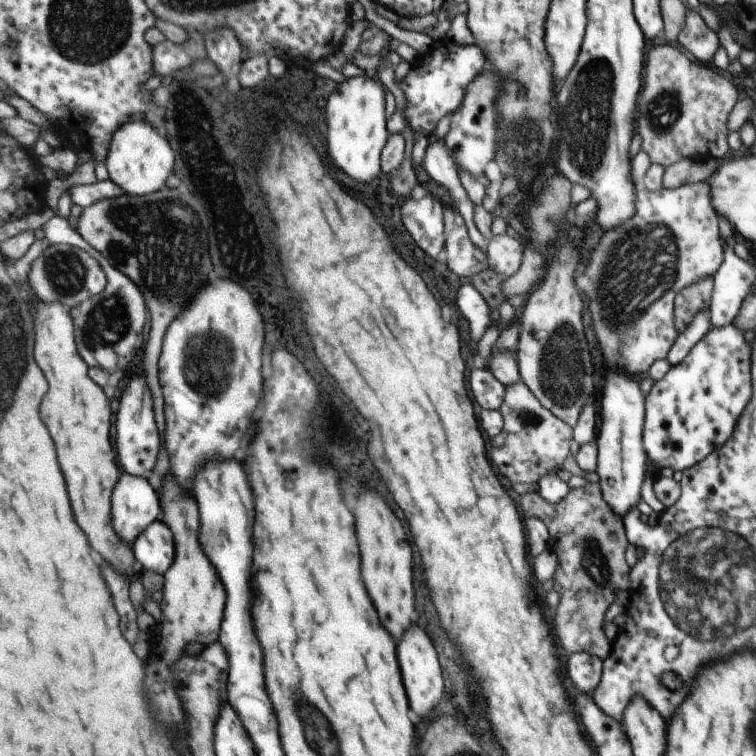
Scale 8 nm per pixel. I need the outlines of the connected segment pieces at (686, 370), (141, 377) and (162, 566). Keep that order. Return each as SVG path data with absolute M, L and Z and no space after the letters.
M733 322L729 326L723 326L719 330L709 330L691 350L689 354L681 360L681 364L677 366L671 366L671 370L661 378L661 382L655 382L647 394L647 422L645 422L645 432L643 432L643 448L647 450L647 456L651 458L651 462L661 468L661 472L675 472L675 470L681 470L685 472L687 468L693 468L695 464L701 464L707 456L711 456L713 452L717 452L723 444L727 444L727 440L733 436L733 432L737 430L737 422L743 414L743 410L747 408L751 396L753 396L753 384L751 384L751 354L749 354L749 348L743 340L743 332L739 328L733 326Z
M139 368L135 378L129 382L127 390L121 394L119 418L117 418L117 448L119 448L119 462L123 470L133 476L149 476L155 470L159 450L163 446L163 434L157 426L157 412L155 412L155 396L149 386L147 368Z
M163 520L151 524L151 528L147 528L147 532L143 532L133 546L141 570L165 576L175 564L177 558L175 532Z

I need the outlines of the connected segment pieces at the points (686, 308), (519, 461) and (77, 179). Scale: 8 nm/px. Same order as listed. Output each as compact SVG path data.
M707 276L695 284L683 288L675 298L675 320L679 320L679 334L687 330L693 318L699 312L709 312L711 294L713 294L713 276Z
M521 380L513 386L505 386L505 390L507 394L499 408L505 426L503 432L491 440L491 460L495 460L495 468L499 468L499 474L503 474L509 482L537 484L543 474L549 474L563 462L563 458L567 458L571 428L547 410L539 398L521 384Z
M81 158L75 170L67 176L67 180L51 180L45 190L45 206L57 212L57 202L59 196L69 190L71 186L81 186L81 184L97 184L97 174L95 174L95 160L91 158Z

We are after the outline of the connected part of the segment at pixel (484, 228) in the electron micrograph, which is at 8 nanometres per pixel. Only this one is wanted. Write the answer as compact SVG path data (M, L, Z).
M457 170L459 174L459 180L461 180L461 186L465 188L465 192L467 192L467 196L469 196L469 200L473 202L473 224L475 224L475 228L479 230L479 234L483 236L483 240L485 242L489 242L491 238L493 238L493 234L491 234L491 222L493 222L493 214L489 214L489 212L485 212L485 208L481 206L481 198L483 198L483 194L485 194L485 188L483 188L483 184L479 184L477 182L477 178L473 178L469 172L465 172L465 170Z

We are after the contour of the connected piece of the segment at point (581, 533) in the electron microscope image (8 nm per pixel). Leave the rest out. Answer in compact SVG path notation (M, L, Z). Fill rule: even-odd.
M597 482L585 484L585 488L571 488L565 500L555 506L545 502L537 492L521 496L519 506L525 516L543 520L549 528L549 546L557 554L553 590L561 596L555 612L555 636L559 636L559 646L567 654L591 654L607 660L613 646L601 628L603 614L613 602L615 592L621 588L627 590L627 582L631 582L627 580L627 572L631 570L623 558L627 548L627 534L623 534L625 518L611 510Z

